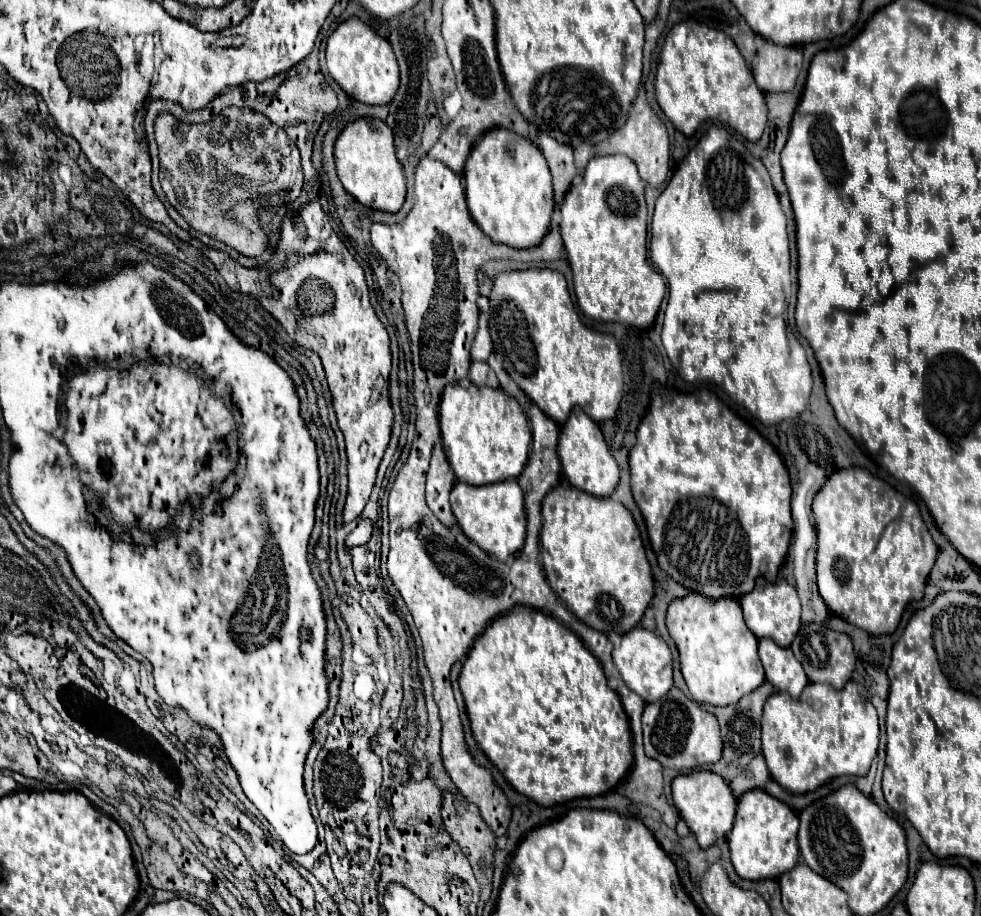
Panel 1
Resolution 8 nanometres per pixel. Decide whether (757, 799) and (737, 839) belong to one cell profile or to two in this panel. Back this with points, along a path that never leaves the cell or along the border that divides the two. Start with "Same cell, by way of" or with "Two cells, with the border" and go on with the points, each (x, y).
Same cell, by way of (759, 818)

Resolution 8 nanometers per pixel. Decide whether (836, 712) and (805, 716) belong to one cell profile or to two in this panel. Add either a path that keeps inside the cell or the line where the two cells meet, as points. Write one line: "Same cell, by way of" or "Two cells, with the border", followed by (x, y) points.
Same cell, by way of (824, 722)

